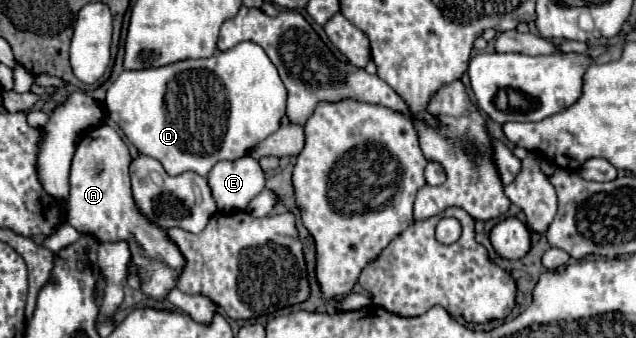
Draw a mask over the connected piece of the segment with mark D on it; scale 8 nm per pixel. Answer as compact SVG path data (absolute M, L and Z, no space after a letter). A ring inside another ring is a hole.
M240 42L234 48L226 50L226 52L214 52L214 56L210 58L200 58L200 60L182 60L176 64L168 64L162 68L146 68L146 70L124 70L116 82L112 82L112 90L108 88L106 92L106 108L110 118L122 128L124 136L138 148L140 154L156 158L164 170L172 176L180 176L182 172L196 172L200 176L206 176L210 172L210 168L216 162L222 160L236 160L242 158L254 144L262 142L264 138L268 138L270 134L274 134L280 128L280 120L284 118L284 110L286 110L286 88L278 76L276 66L270 62L270 58L266 56L266 52L254 44L254 42Z

